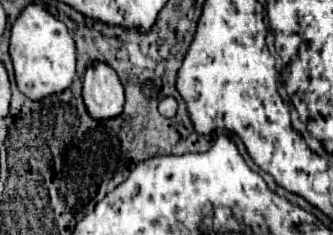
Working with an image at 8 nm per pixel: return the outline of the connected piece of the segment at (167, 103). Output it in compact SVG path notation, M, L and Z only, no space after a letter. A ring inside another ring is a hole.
M163 98L159 102L159 112L165 116L165 118L173 118L175 112L177 112L177 100L175 98Z

